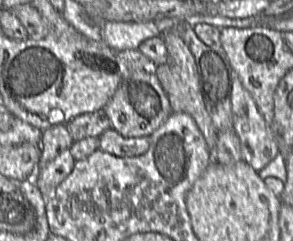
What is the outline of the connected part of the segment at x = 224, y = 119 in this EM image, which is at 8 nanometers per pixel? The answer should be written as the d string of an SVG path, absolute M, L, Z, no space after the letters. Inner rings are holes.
M185 20L178 22L175 31L193 54L200 92L215 129L218 133L233 129L231 92L237 74L231 67L224 50L222 47L213 49L203 43L196 35L193 26Z

